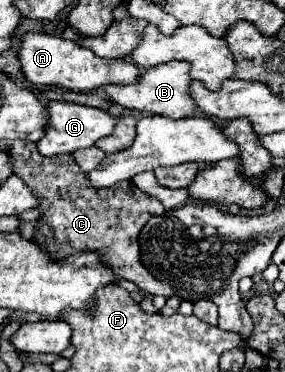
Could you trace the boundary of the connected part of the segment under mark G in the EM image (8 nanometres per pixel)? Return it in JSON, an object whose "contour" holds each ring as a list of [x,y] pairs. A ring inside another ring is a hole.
{"contour":[[[48,102],[46,110],[48,110],[48,122],[44,126],[44,136],[36,142],[36,150],[42,156],[72,154],[74,150],[90,148],[94,146],[98,138],[108,136],[118,122],[118,118],[112,118],[104,110],[82,106],[82,104],[72,104],[72,102]]]}

